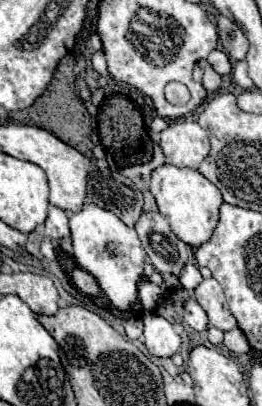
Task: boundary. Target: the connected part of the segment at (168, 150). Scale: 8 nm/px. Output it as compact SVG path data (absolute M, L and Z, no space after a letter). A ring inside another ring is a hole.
M193 120L173 122L161 132L161 148L173 166L197 170L209 154L209 136Z

